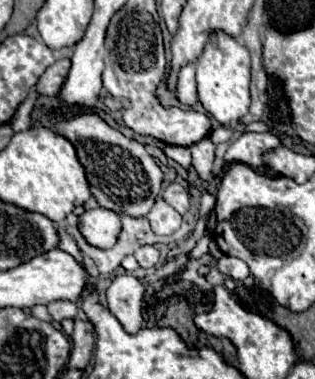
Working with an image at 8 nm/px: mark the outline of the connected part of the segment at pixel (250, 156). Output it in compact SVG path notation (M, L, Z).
M243 133L239 135L225 153L225 165L243 163L251 169L263 169L263 155L277 149L281 141L271 133Z

